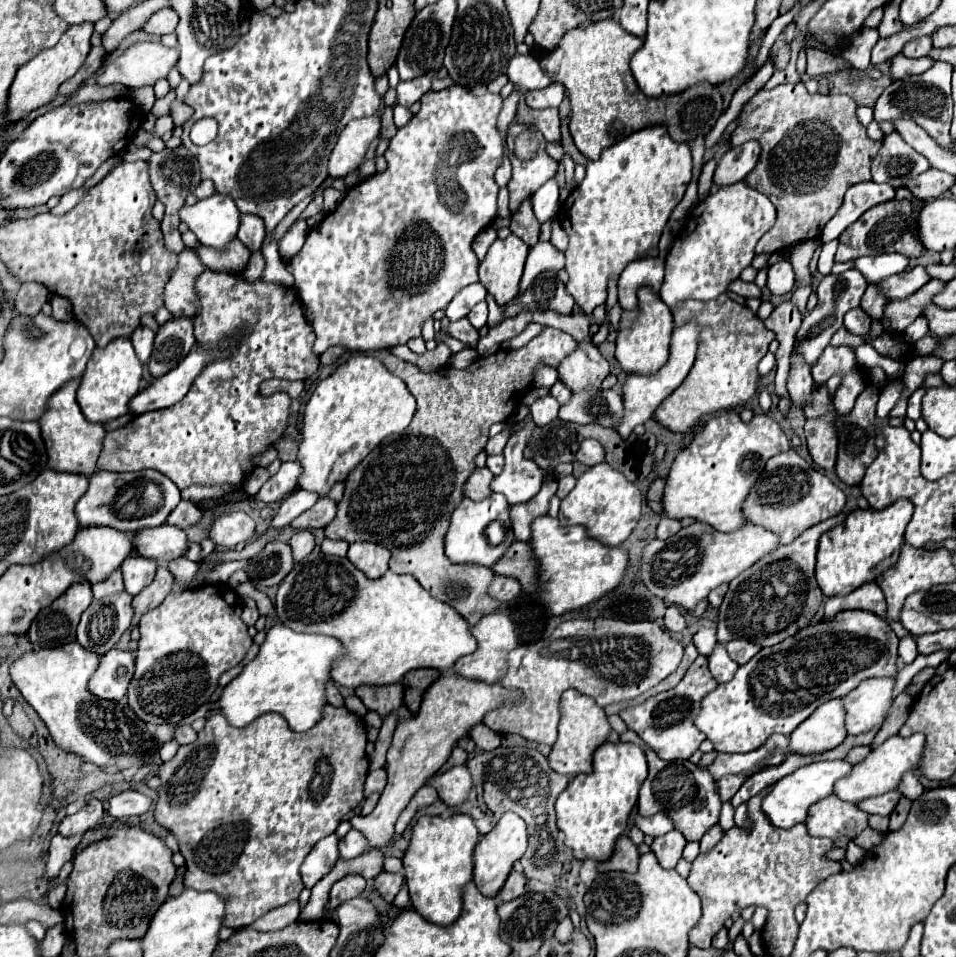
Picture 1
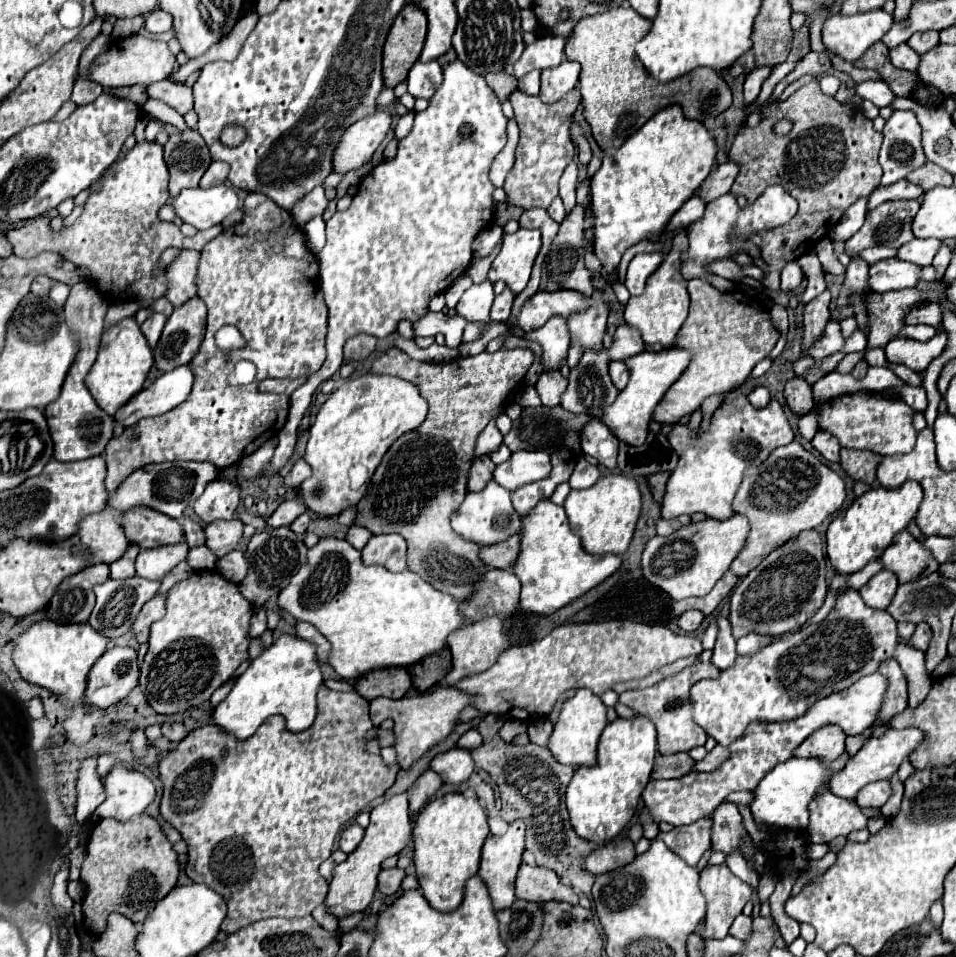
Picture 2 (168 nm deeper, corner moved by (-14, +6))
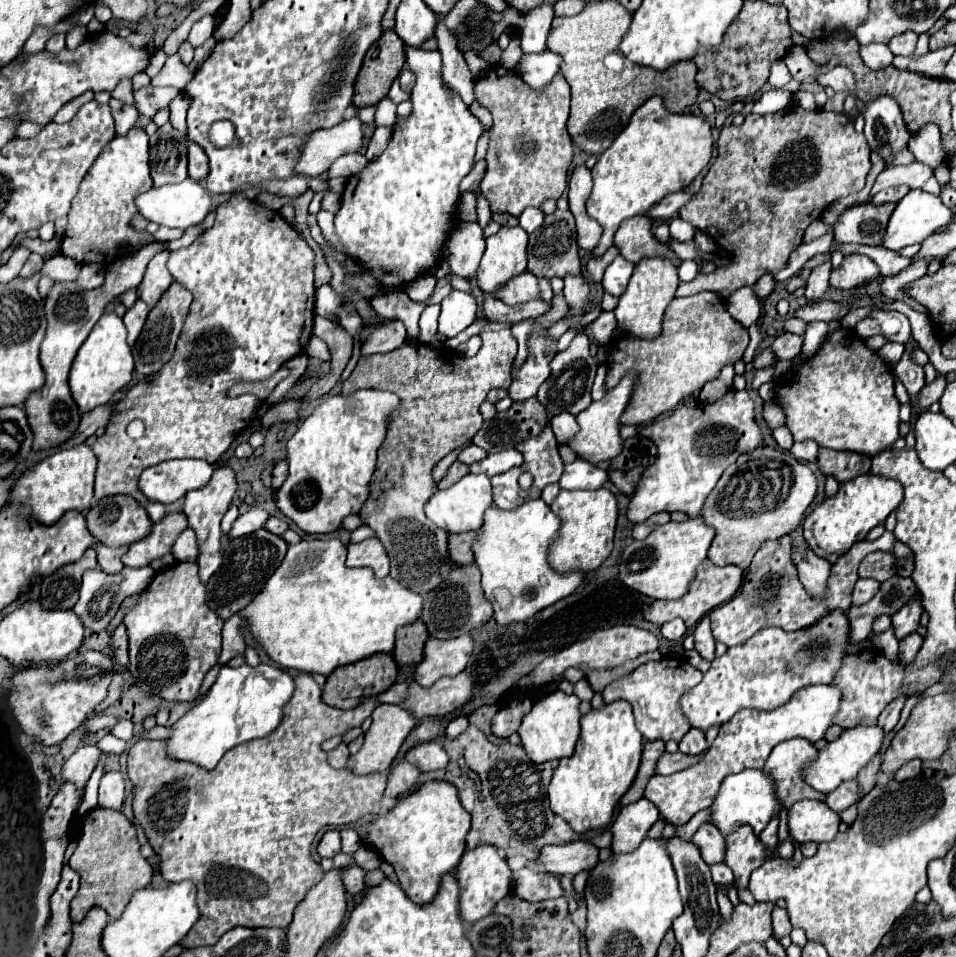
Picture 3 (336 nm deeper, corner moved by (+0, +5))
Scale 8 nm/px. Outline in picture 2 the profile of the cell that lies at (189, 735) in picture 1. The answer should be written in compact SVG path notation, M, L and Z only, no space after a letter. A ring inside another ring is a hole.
M173 723L173 725L167 725L167 727L163 725L161 731L163 731L163 735L165 735L169 741L173 741L173 743L179 743L179 741L189 733L183 723Z

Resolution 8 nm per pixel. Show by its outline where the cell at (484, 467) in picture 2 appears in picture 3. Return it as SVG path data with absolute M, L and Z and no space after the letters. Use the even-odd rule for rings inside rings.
M453 462L451 468L447 470L447 474L443 476L443 480L439 482L439 488L441 488L441 490L443 490L443 488L449 488L449 484L461 480L465 474L469 474L469 466L463 464L463 462Z

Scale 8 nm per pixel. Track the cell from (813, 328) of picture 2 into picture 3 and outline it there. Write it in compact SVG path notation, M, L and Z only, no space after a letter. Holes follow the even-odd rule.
M829 260L813 268L813 272L807 280L807 286L805 286L805 298L809 302L819 300L825 294L825 290L829 288L829 272L831 272L831 262Z

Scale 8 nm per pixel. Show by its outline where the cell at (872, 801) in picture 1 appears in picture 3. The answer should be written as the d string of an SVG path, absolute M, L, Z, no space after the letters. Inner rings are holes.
M851 780L851 782L843 782L839 788L835 788L833 792L829 792L825 796L825 804L835 810L835 812L843 812L845 808L857 804L861 798L859 798L859 792L857 792L857 782Z

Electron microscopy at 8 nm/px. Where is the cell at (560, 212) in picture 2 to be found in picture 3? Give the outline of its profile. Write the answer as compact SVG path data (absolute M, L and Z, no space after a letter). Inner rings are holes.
M525 208L519 216L519 226L525 230L525 232L533 232L537 230L537 224L543 222L543 212L539 208Z

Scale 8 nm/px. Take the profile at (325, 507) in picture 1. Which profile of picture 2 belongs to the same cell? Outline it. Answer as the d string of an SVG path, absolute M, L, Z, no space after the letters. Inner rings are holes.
M305 511L303 515L299 515L293 523L291 523L291 529L295 531L295 533L305 533L307 531L307 525L313 521L313 513L311 511Z

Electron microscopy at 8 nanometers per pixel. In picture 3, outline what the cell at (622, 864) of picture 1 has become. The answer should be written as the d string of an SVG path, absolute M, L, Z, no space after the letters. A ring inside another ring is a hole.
M587 840L551 844L543 846L537 862L545 866L545 872L551 872L555 876L575 876L581 870L593 868L599 862L599 850Z

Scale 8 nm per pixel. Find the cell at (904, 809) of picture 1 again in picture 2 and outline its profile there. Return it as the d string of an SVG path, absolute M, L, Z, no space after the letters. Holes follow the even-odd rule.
M917 771L911 779L905 781L905 797L907 799L913 799L917 793L921 793L927 785L929 785L929 775L931 771Z

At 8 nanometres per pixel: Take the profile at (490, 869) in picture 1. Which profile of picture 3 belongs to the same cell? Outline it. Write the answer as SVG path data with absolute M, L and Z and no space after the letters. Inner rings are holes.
M483 844L477 846L475 850L463 854L459 868L455 870L455 878L459 882L459 912L461 912L461 920L467 924L473 924L481 918L485 918L487 914L491 914L493 906L509 894L511 890L511 868L507 866L505 858L501 856L501 852L495 846Z

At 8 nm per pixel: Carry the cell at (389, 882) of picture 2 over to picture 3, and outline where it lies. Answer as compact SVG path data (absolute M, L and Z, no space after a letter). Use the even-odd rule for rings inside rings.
M349 866L341 872L341 880L349 894L359 894L365 888L365 870L359 866Z

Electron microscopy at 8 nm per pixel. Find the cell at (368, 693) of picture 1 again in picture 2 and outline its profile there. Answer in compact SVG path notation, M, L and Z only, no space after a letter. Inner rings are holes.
M391 667L391 669L377 669L371 671L371 675L365 675L355 681L355 691L361 693L367 701L375 697L391 697L401 699L411 689L411 677L407 669L403 667Z

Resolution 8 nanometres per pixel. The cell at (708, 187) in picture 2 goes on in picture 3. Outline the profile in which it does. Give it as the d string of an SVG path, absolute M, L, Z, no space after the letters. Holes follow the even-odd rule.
M681 190L681 192L675 192L675 194L669 194L669 196L665 196L663 200L659 200L657 204L653 204L653 206L647 210L645 216L653 218L653 220L657 220L657 218L669 220L669 218L677 216L679 208L685 206L685 202L689 202L689 200L691 200L691 196L685 194L683 190Z

